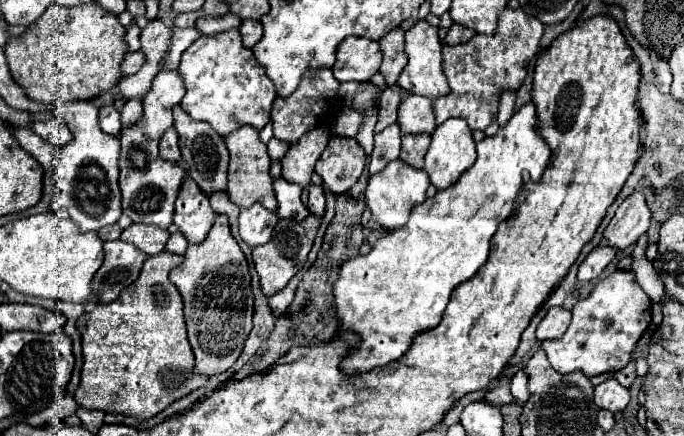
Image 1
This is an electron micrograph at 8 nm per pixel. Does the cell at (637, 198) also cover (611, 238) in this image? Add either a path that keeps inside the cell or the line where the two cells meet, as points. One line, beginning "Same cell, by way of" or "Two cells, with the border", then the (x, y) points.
Same cell, by way of (615, 238)

